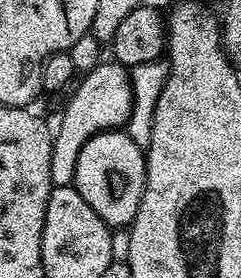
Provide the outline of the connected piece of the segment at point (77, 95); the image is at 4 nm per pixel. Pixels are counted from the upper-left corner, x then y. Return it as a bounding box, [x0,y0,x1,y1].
[51,60,133,187]

